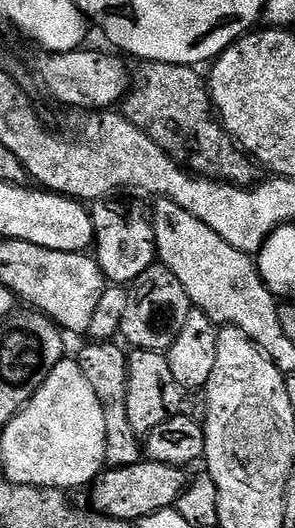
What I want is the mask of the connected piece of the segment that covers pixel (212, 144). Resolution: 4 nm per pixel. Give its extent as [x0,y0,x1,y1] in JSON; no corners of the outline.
[123,63,259,188]

